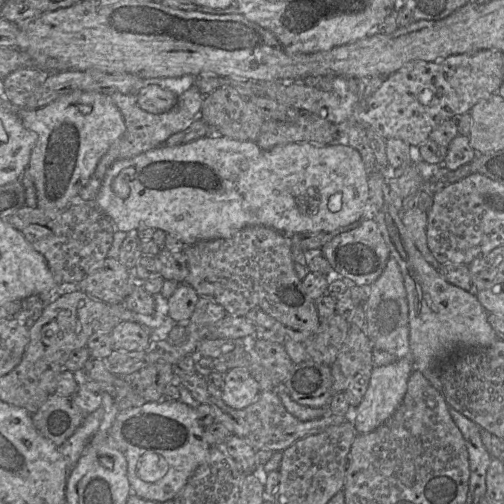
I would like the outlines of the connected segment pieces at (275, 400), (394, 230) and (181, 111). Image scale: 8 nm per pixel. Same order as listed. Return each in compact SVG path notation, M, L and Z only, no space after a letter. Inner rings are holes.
M198 373L176 376L174 383L177 385L181 383L190 391L195 400L200 404L208 405L215 422L222 423L233 435L248 442L256 451L282 452L300 439L321 433L330 426L340 425L346 421L345 416L332 413L327 413L318 419L301 421L286 410L278 396L278 390L263 391L251 405L243 409L233 409L223 401L222 390L208 384L206 378Z
M380 171L369 174L368 177L370 207L369 216L375 220L387 244L390 257L393 257L401 270L404 287L407 294L409 320L409 349L415 369L421 371L428 381L441 392L439 379L439 364L459 348L487 347L498 338L488 322L488 312L481 305L476 295L448 283L422 256L415 246L410 234L401 221L398 199L392 199L388 180Z
M193 84L186 91L177 95L177 102L172 109L164 113L153 114L146 112L138 105L137 93L124 94L115 92L110 94L112 101L118 107L123 116L126 130L102 156L89 181L79 192L78 195L80 195L82 200L85 202L95 202L105 174L115 161L132 158L143 152L163 145L171 135L188 128L195 120L198 119L204 96L205 95L201 94L198 88Z

